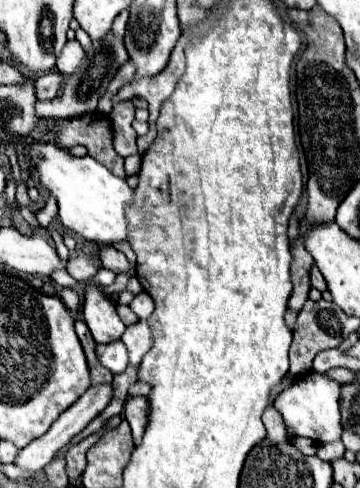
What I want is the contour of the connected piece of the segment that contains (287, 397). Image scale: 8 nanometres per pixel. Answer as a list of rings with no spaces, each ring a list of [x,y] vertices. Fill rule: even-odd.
[[[309,371],[305,375],[299,375],[295,383],[281,391],[279,397],[273,401],[273,407],[283,415],[285,425],[297,435],[297,437],[309,437],[315,443],[331,443],[341,439],[341,415],[339,415],[339,389],[341,383],[335,379],[329,379],[323,373]]]

